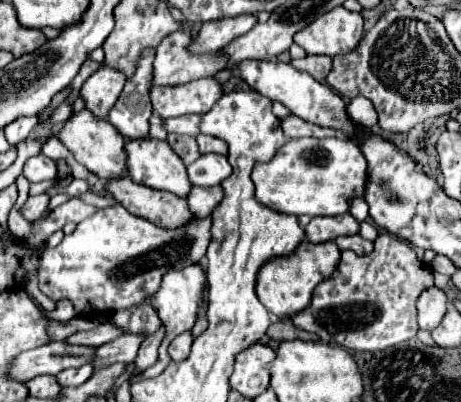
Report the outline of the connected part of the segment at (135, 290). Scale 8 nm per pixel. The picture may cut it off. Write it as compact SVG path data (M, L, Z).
M122 205L100 209L98 215L82 221L72 235L66 235L58 247L40 255L40 291L52 301L72 301L74 311L86 319L142 305L158 291L166 271L200 263L212 239L210 227L210 219L198 217L198 223L170 231L130 215Z

